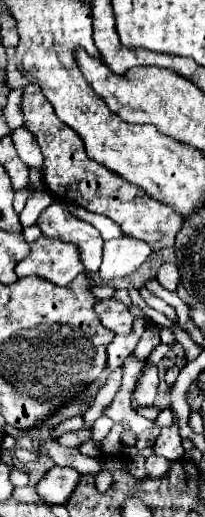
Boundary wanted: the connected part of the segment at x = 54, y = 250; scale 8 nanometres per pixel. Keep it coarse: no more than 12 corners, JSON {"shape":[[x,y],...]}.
{"shape":[[32,241],[18,277],[38,275],[68,285],[84,273],[72,243]]}

